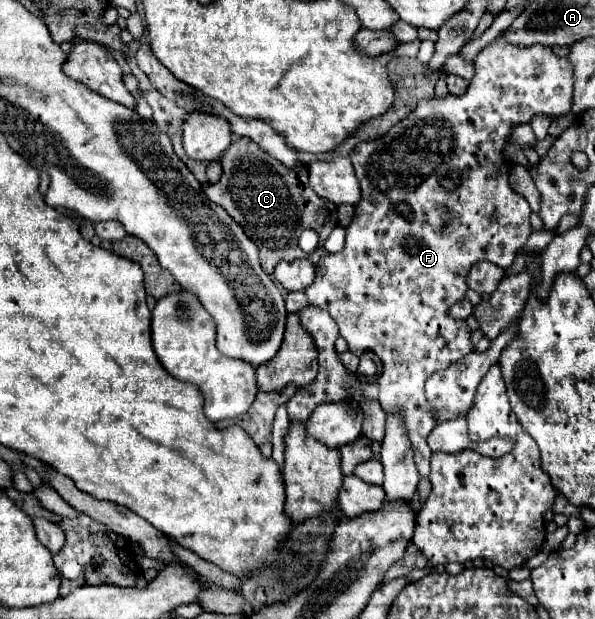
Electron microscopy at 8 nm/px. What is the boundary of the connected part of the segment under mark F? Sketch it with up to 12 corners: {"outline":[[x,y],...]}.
{"outline":[[492,41],[350,161],[304,289],[374,351],[422,479],[426,377],[472,351],[466,273],[532,233],[512,125],[572,109],[550,47]]}

